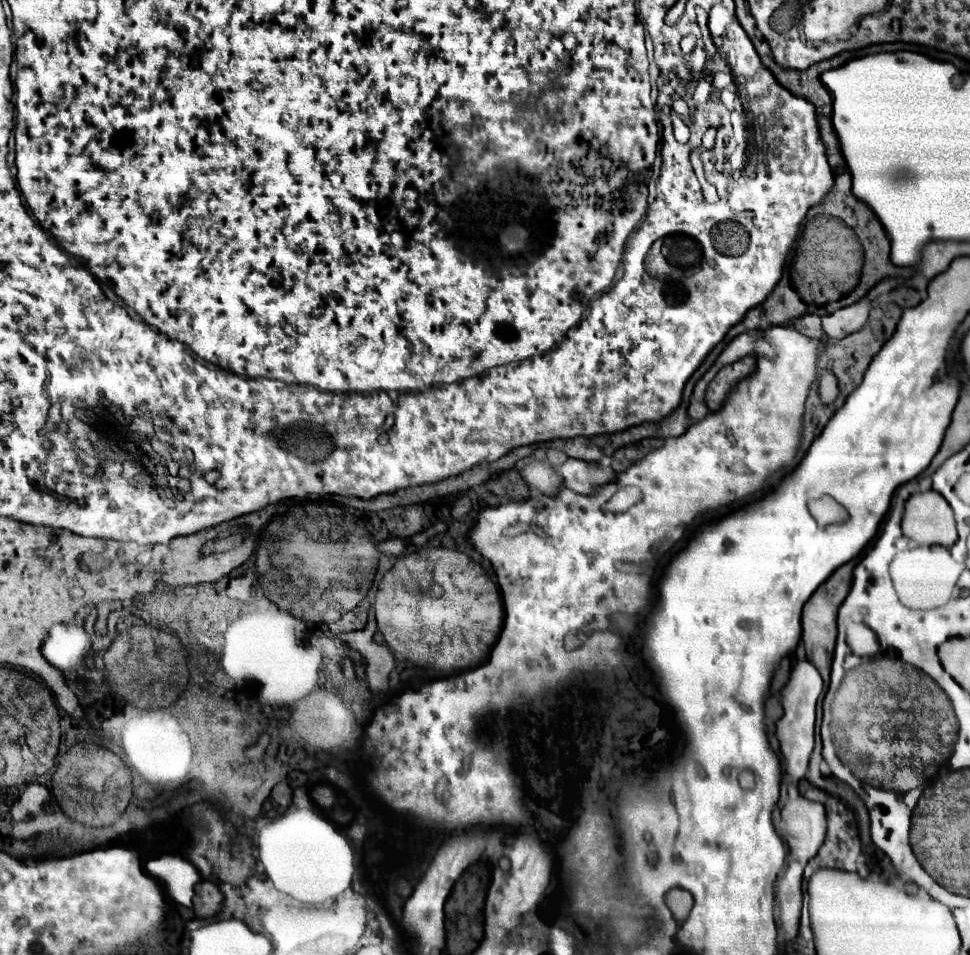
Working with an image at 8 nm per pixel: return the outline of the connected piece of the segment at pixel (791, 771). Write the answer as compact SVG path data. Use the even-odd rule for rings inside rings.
M808 661L796 663L796 667L790 673L788 685L782 689L782 705L784 705L784 717L776 723L776 735L780 739L780 751L786 761L786 771L792 777L792 781L798 781L808 771L810 753L814 749L814 719L816 719L816 701L822 693L822 677L816 671L816 667Z

